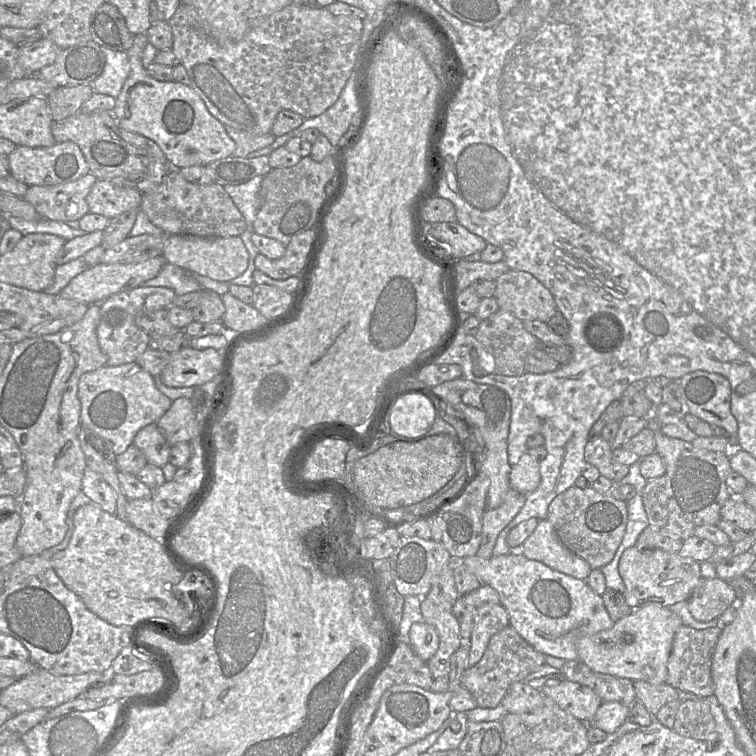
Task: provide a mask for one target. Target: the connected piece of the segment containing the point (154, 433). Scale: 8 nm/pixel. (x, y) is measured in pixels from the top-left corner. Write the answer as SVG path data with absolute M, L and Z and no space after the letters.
M156 423L140 429L133 445L143 452L149 464L162 468L169 462L171 446Z

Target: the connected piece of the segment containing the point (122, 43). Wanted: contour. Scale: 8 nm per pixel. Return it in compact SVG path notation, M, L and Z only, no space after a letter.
M105 1L90 20L90 38L100 47L127 52L133 35L116 6Z

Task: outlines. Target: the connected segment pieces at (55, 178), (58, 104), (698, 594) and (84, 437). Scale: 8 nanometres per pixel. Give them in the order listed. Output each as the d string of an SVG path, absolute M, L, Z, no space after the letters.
M73 142L55 143L51 147L17 146L9 155L11 176L28 186L48 186L73 182L90 172L89 165Z
M91 85L55 88L46 98L53 121L59 122L80 112L82 105L93 94L94 90Z
M718 577L702 578L688 599L688 609L697 621L708 622L722 616L729 606L736 605L738 601L727 581Z
M81 423L78 438L87 467L99 473L113 489L117 502L116 516L125 520L125 511L129 500L120 485L116 455L109 442Z

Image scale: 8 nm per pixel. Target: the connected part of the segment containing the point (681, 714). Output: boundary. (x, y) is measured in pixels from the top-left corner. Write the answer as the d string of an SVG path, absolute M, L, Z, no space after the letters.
M704 701L681 702L676 713L673 730L681 736L704 741L713 748L719 739L716 721L710 706Z

